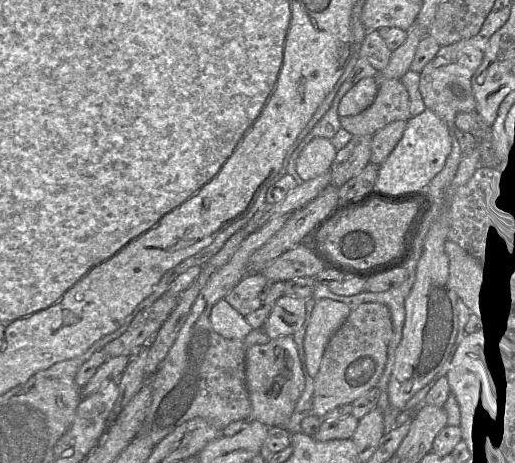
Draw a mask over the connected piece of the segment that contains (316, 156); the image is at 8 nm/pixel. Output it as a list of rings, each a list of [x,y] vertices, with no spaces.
[[[317,137],[312,139],[299,154],[296,174],[291,174],[300,184],[313,180],[325,172],[329,172],[337,155],[331,140]]]

